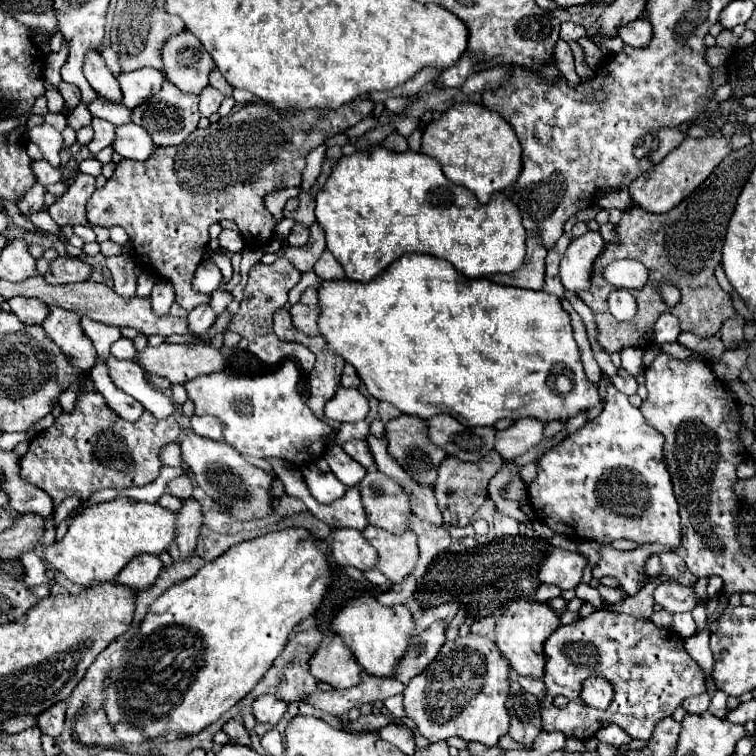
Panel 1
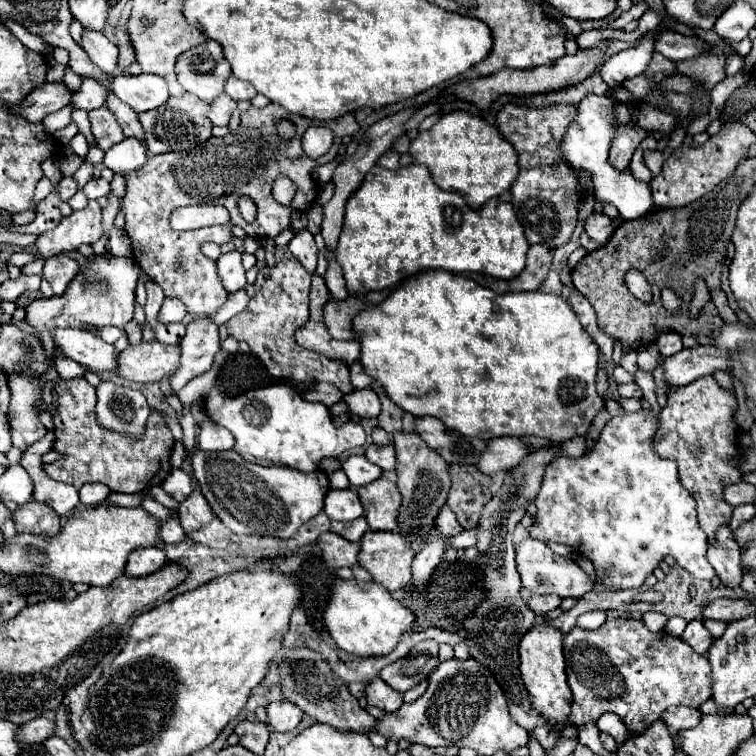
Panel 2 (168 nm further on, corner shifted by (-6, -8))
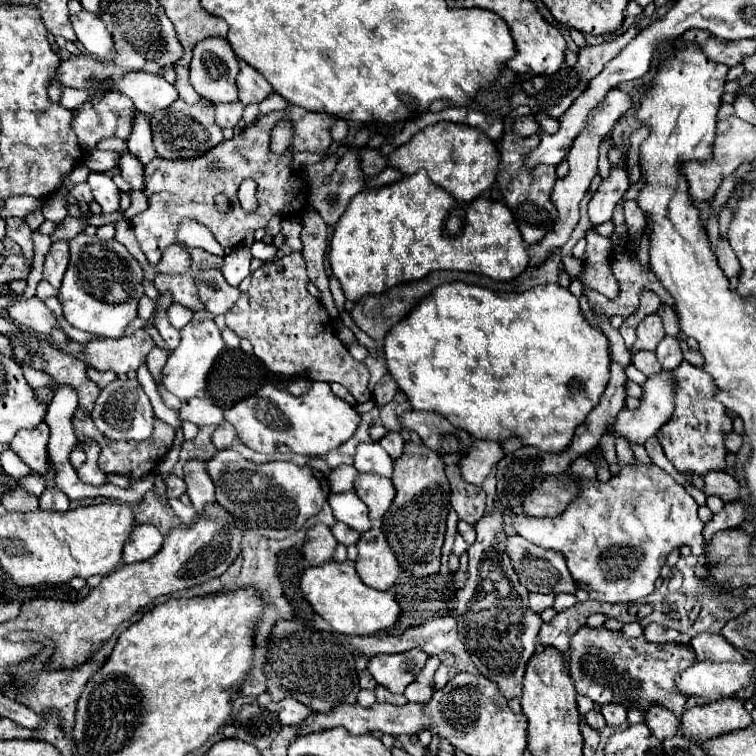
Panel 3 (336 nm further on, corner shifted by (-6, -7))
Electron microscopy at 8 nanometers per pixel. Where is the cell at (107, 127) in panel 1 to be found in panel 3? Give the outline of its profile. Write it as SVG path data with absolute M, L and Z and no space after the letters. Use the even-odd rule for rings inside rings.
M117 92L103 94L87 100L87 104L79 108L73 120L73 132L85 148L95 148L99 140L109 136L127 140L131 132L131 112L135 112L135 106L127 96Z

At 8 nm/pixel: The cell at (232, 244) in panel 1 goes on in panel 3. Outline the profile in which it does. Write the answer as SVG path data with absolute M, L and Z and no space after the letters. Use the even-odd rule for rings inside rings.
M237 246L225 256L225 266L223 266L223 276L231 286L239 286L243 278L249 276L249 262L251 262L251 252L247 246Z

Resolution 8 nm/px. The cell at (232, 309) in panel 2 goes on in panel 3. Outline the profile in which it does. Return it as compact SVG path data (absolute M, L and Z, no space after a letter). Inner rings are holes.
M203 272L197 280L199 280L199 296L203 296L203 304L213 316L227 314L241 296L239 288L229 286L223 280L221 272Z

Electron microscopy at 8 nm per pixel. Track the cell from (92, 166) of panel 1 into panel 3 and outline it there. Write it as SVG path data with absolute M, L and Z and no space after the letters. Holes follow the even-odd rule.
M89 174L87 178L91 192L93 192L93 200L101 206L103 214L111 214L115 210L119 210L119 188L113 184L113 180L107 174Z

